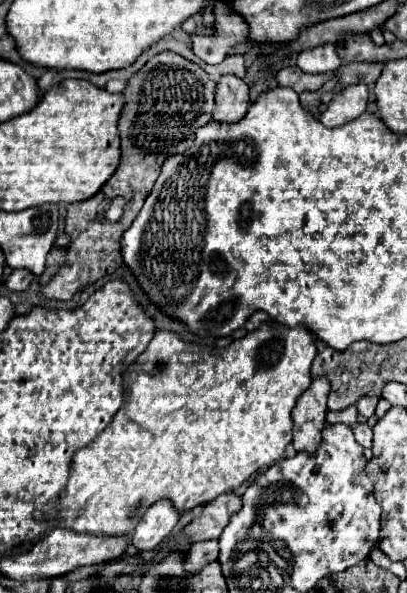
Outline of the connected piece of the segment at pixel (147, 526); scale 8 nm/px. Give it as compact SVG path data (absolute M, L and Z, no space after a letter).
M167 499L157 501L155 505L151 505L145 511L143 519L135 527L131 543L139 551L155 549L171 533L171 529L177 525L177 521L179 521L179 511L175 509L175 505L171 505L171 501L167 501Z

